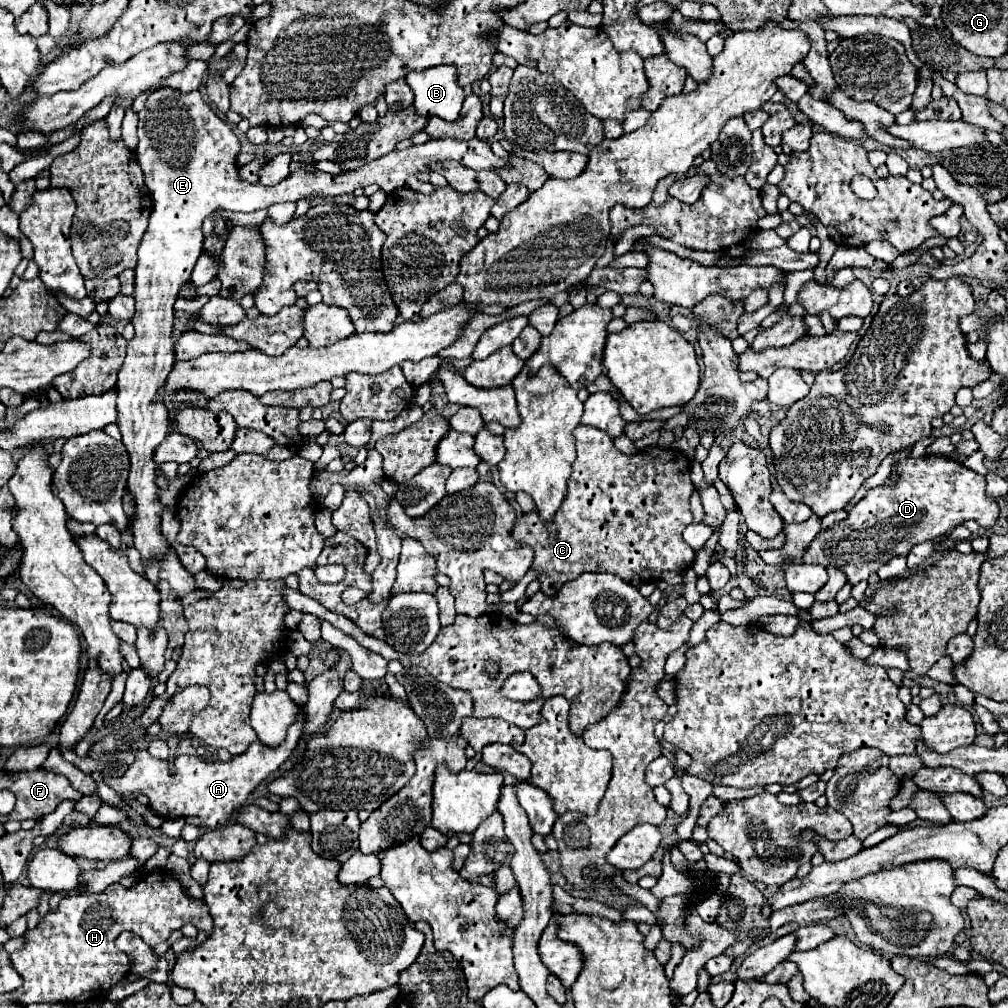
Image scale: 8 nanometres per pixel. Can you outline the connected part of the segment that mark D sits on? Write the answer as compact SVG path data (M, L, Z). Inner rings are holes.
M925 455L919 459L899 459L895 463L897 477L867 491L867 495L849 511L847 519L833 523L829 529L817 533L813 543L805 549L803 561L837 567L847 575L847 583L855 587L867 581L871 573L879 571L893 557L907 557L907 553L929 539L941 537L951 529L973 519L979 527L991 529L999 517L999 505L985 493L985 477L967 469L951 457Z

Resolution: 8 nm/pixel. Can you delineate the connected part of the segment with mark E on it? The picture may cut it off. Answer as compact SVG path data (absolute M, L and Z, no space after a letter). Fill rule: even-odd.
M161 87L157 91L151 91L147 97L147 103L143 107L143 111L139 113L139 145L135 149L137 155L137 163L143 169L145 175L145 185L151 193L151 201L153 201L153 209L151 209L151 217L149 217L149 227L145 231L145 237L139 245L137 257L139 263L135 267L135 315L131 319L133 327L135 327L135 337L127 343L127 355L123 361L123 367L119 369L119 381L117 381L117 425L119 431L123 435L123 445L129 451L131 457L131 473L129 473L129 481L127 481L127 489L133 497L133 519L131 519L131 531L133 531L133 547L141 553L141 561L145 565L145 577L157 587L159 585L159 571L163 565L163 555L171 549L169 541L165 539L165 535L161 533L161 513L165 509L165 505L159 501L159 487L155 483L157 475L157 463L153 461L155 449L165 441L165 437L169 435L169 411L163 403L163 389L165 389L165 381L173 369L173 361L175 361L175 353L173 353L173 339L171 339L171 329L173 329L173 301L179 293L179 289L183 287L185 281L189 281L191 271L201 255L203 249L203 219L209 217L215 209L225 209L225 211L257 211L257 209L267 209L271 203L287 203L287 201L297 201L303 199L307 195L319 193L323 197L337 197L337 195L345 195L345 193L353 193L357 187L367 187L371 183L377 183L385 193L393 193L397 189L401 189L407 181L407 177L429 169L427 165L431 163L443 163L443 161L459 161L461 165L481 171L481 169L497 169L503 167L507 161L499 159L493 155L491 147L487 141L481 139L469 139L465 143L455 141L455 139L441 139L441 141L427 141L423 145L411 145L403 151L391 151L387 155L383 155L381 159L375 159L369 165L363 165L355 171L347 171L343 175L329 175L323 171L303 171L297 169L293 171L287 179L283 179L281 183L273 185L273 187L265 187L261 183L257 185L245 185L237 179L237 163L235 157L239 153L239 139L235 137L235 133L231 131L231 127L219 119L213 109L203 101L199 91L191 91L191 93L181 93L177 89L171 87Z

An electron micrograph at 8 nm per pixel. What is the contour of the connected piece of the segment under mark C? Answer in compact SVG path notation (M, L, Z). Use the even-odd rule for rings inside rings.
M579 425L573 435L577 441L577 459L569 479L569 495L557 513L557 523L553 523L553 527L545 527L537 519L537 513L531 511L523 515L513 529L513 539L527 543L535 553L531 569L537 571L541 591L553 597L565 583L575 581L583 571L611 573L623 581L639 579L647 583L657 583L665 571L687 571L695 559L695 551L681 537L683 529L693 523L689 497L695 487L689 477L691 461L687 455L683 451L663 447L651 447L639 451L637 455L625 455L617 451L609 435L585 425Z

